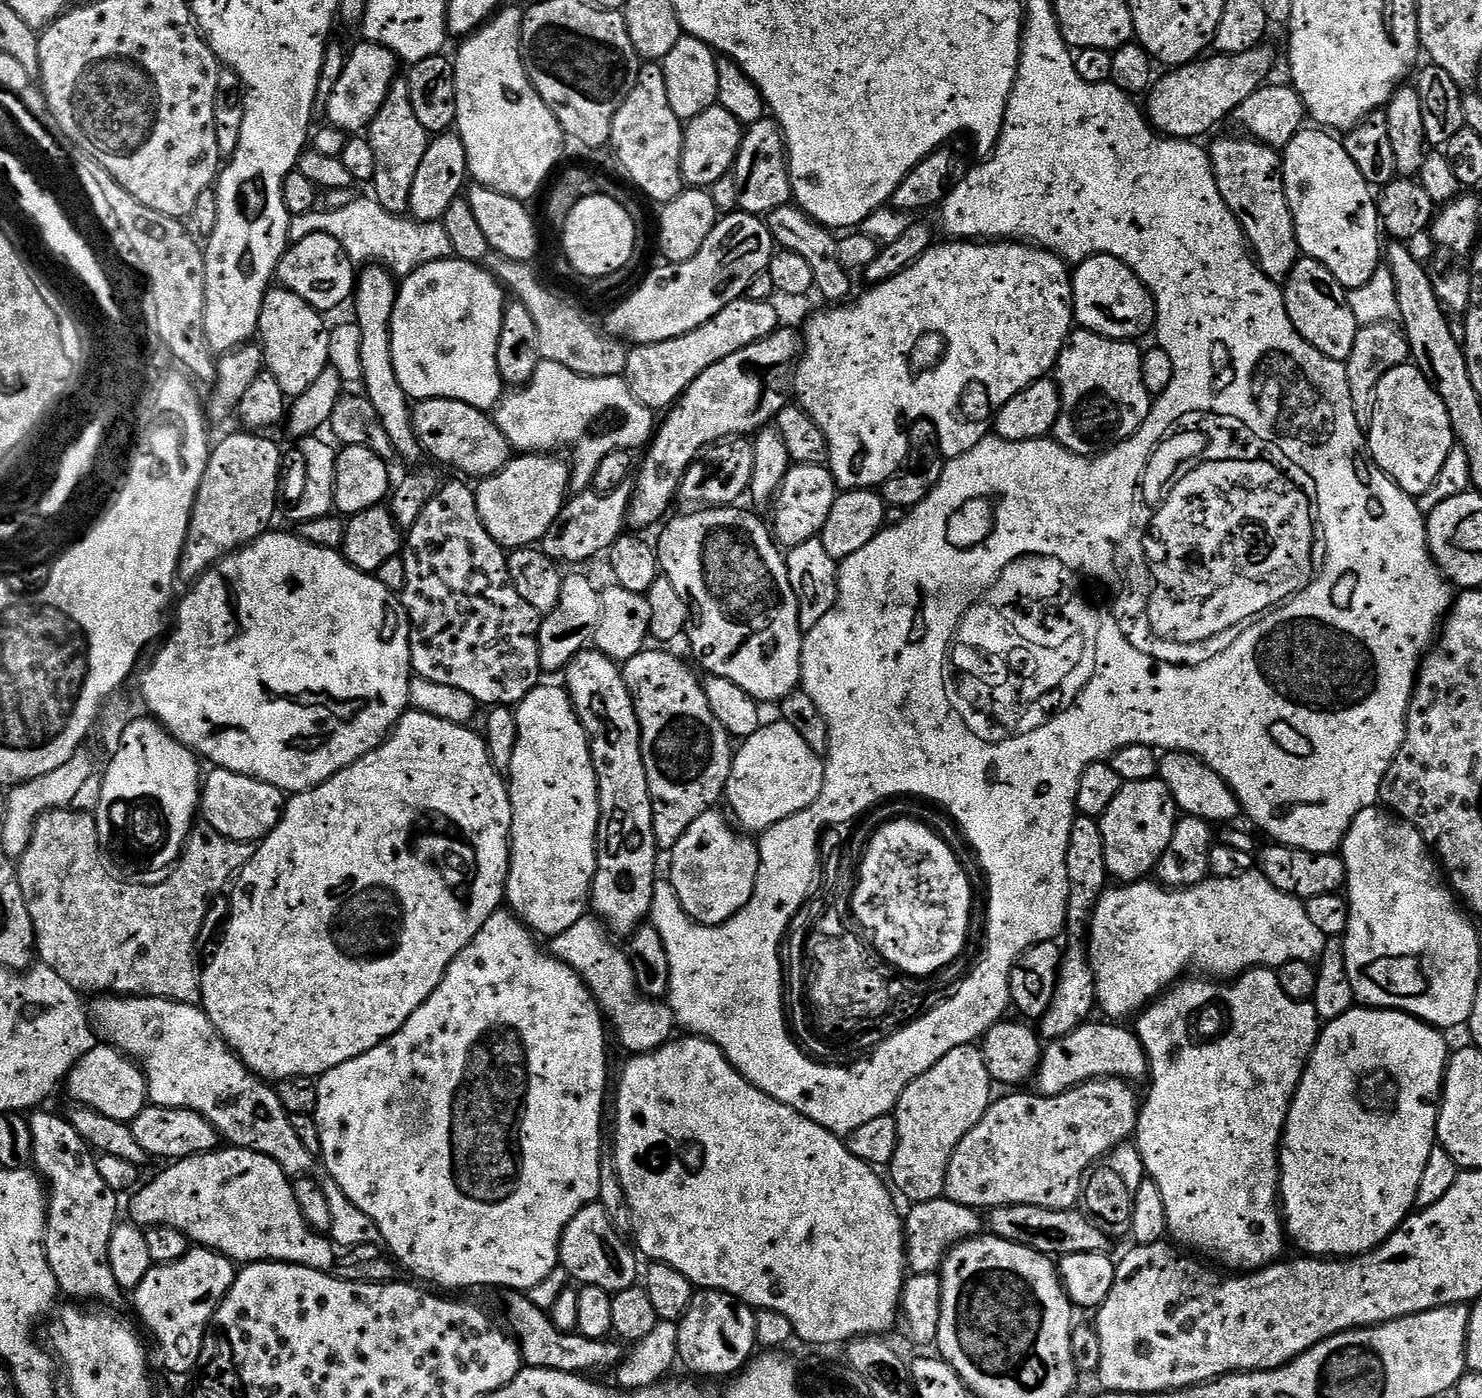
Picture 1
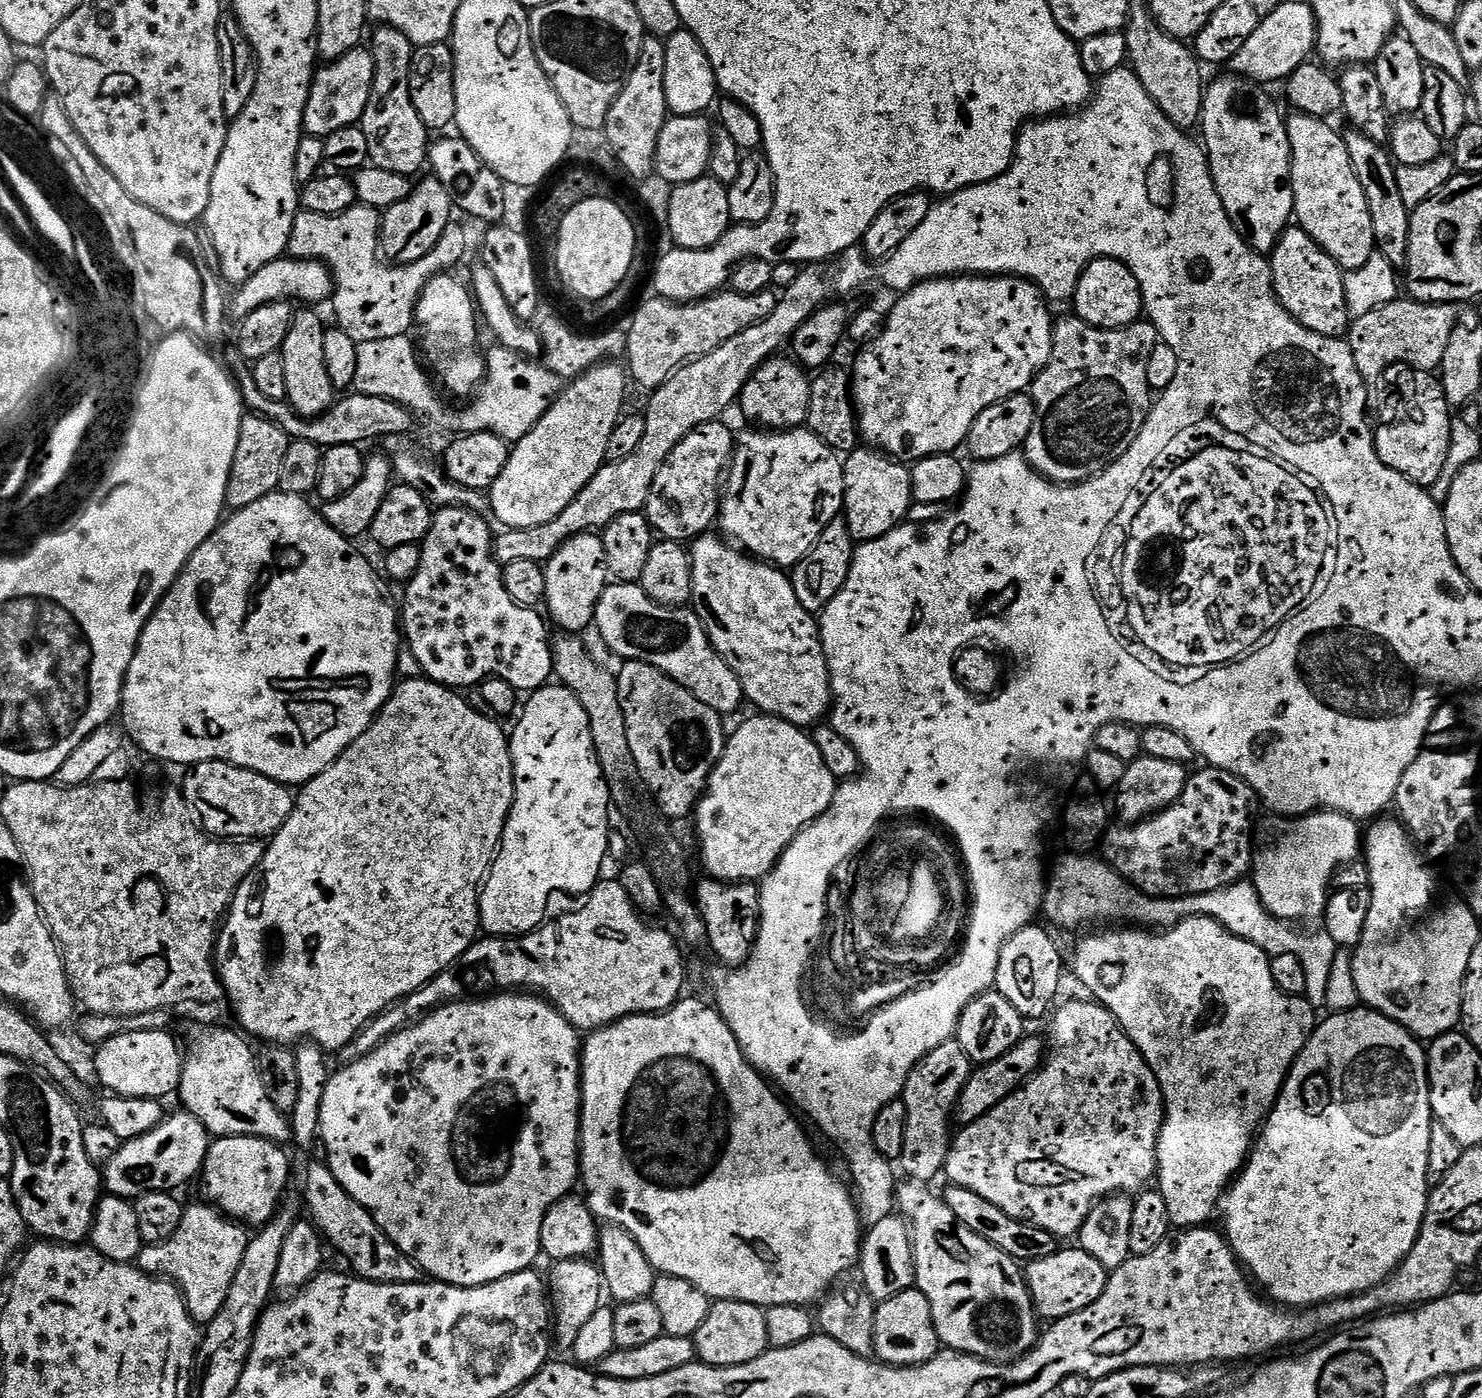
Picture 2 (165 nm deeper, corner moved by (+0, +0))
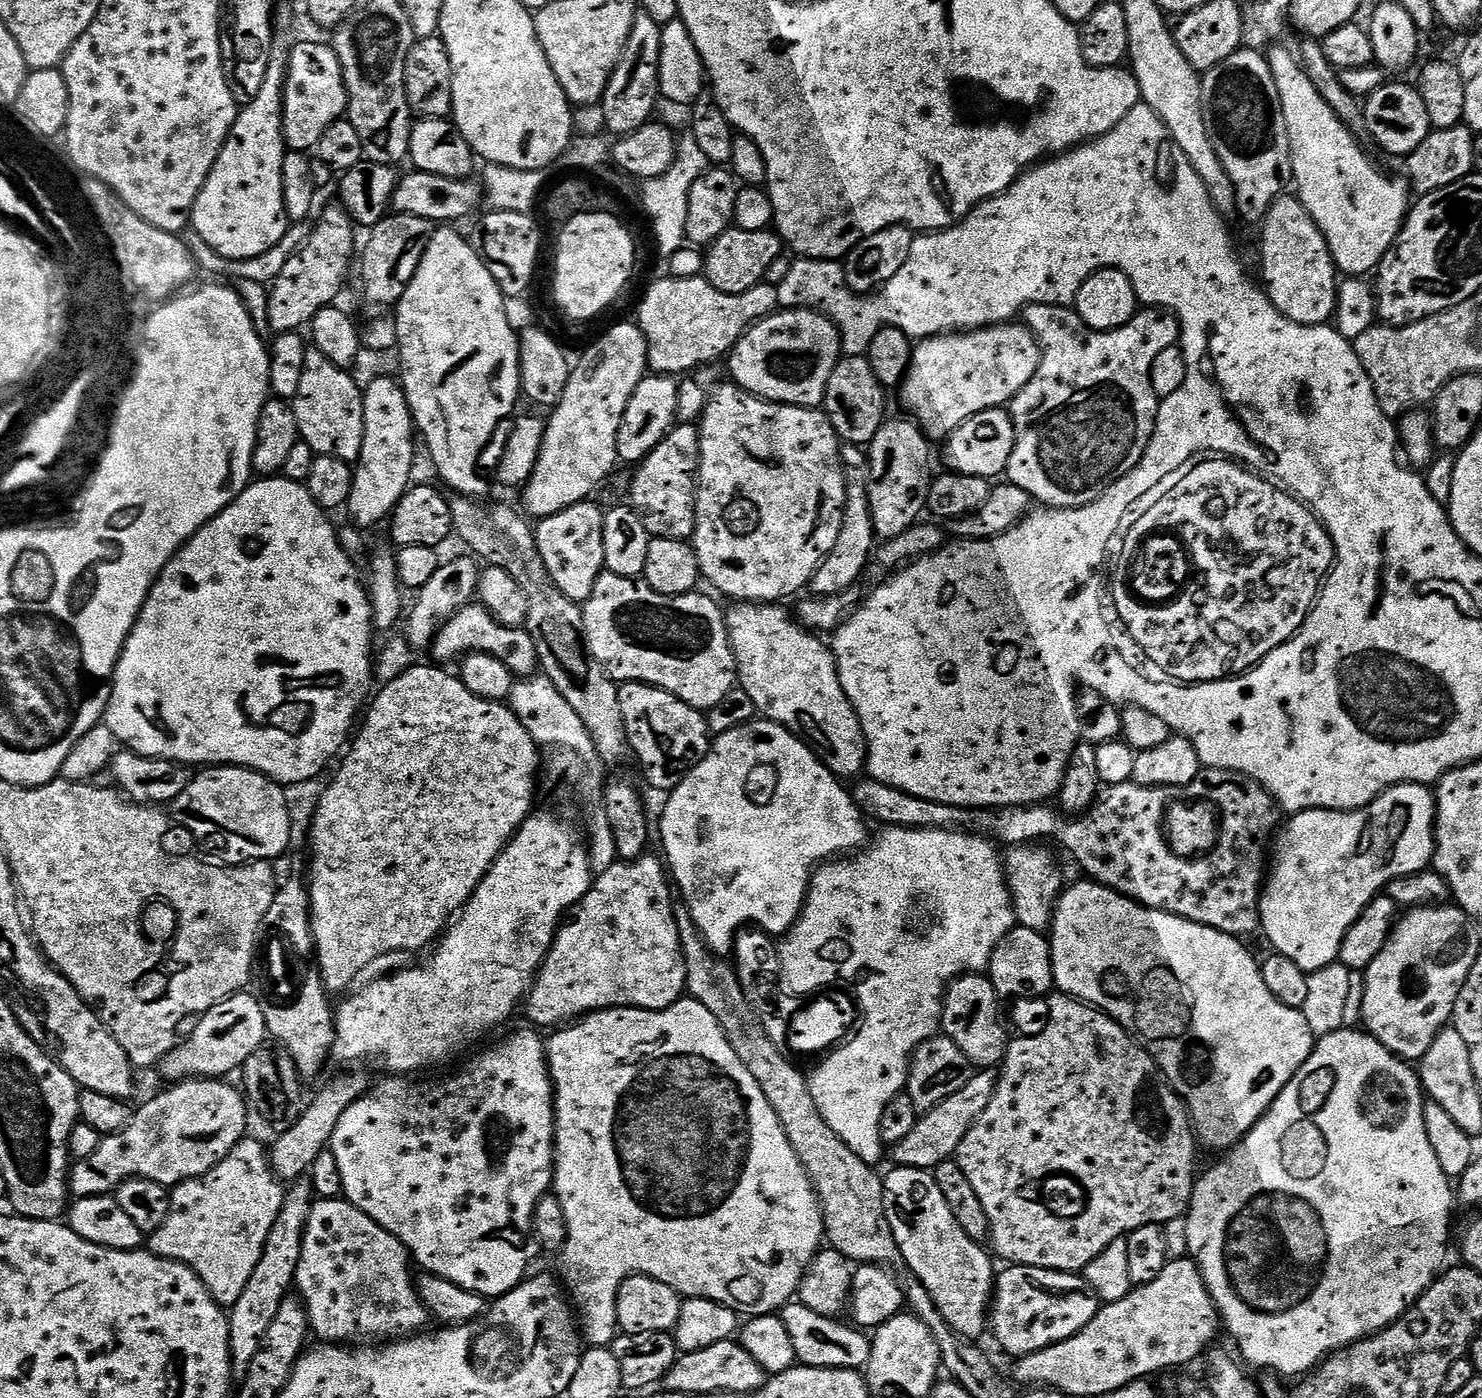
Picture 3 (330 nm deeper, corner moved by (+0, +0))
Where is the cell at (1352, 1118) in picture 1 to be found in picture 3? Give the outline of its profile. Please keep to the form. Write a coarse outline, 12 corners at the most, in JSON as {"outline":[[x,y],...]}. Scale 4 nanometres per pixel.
{"outline":[[1317,1039],[1186,1213],[1245,1365],[1445,1271],[1417,1069]]}

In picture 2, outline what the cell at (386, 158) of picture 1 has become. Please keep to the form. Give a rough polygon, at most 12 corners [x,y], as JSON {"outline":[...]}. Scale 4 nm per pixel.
{"outline":[[380,26],[359,127],[371,167],[412,178],[430,129],[410,102],[414,45]]}

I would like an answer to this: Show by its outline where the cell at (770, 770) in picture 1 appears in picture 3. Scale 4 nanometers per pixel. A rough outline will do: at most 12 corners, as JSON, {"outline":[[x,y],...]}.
{"outline":[[773,720],[711,741],[660,816],[717,956],[796,924],[869,843],[851,791]]}

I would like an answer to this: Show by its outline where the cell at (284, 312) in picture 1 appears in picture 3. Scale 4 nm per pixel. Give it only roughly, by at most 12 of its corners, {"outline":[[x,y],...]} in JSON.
{"outline":[[309,347],[290,401],[316,456],[362,454],[364,394]]}

